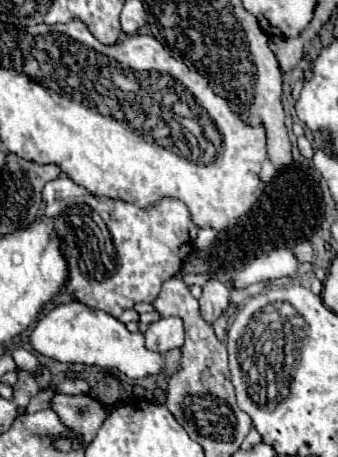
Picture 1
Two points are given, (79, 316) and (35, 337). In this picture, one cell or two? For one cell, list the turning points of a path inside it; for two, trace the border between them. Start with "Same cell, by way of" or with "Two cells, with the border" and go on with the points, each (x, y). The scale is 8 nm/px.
Same cell, by way of (76, 334), (67, 332)

